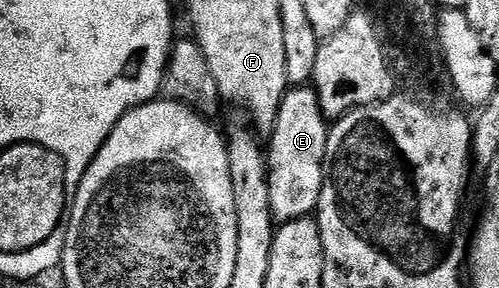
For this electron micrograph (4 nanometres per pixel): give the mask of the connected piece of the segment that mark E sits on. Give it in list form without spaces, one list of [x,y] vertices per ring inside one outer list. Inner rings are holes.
[[[297,86],[286,91],[269,138],[271,144],[267,146],[269,207],[278,223],[292,222],[295,218],[303,218],[316,211],[325,183],[328,131],[329,124],[319,104],[316,89]]]

